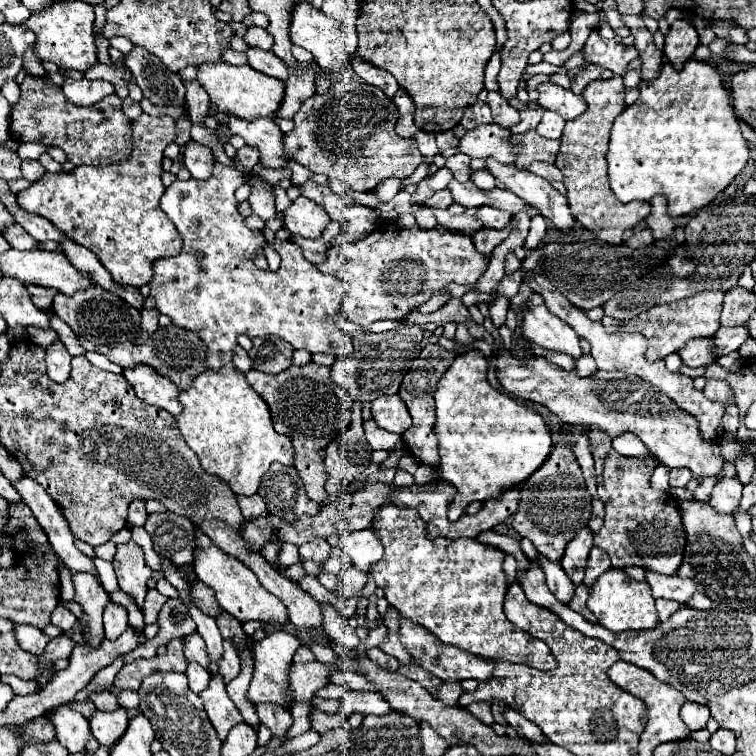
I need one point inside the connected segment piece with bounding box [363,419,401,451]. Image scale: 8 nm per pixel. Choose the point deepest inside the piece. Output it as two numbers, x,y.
379,439

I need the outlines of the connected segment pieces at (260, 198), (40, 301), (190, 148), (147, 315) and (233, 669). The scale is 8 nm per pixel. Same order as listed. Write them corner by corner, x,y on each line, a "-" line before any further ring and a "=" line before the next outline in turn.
253,185
249,203
251,203
253,215
261,217
265,223
275,217
275,199
263,185
=
27,287
31,301
39,307
39,309
47,309
53,303
53,297
59,293
55,289
45,289
45,287
=
191,141
185,147
183,163
191,171
193,179
205,181
207,177
211,177
211,171
215,167
215,155
213,155
213,151
209,151
209,147
=
143,309
141,311
141,329
155,331
159,327
159,311
157,309
=
225,639
223,641
223,655
221,659
217,661
217,667
219,667
219,673
223,675
225,683
229,683
231,679
235,679
239,673
241,673
241,657
239,657
239,649
237,645
231,641
231,639

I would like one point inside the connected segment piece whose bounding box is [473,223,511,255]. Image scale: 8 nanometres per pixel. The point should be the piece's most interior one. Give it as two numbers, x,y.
485,240

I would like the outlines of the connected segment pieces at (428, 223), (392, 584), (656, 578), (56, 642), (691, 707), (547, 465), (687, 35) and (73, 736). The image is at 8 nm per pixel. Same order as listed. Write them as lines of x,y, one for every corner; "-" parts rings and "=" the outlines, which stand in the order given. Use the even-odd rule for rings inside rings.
429,207
416,212
415,219
417,227
421,227
421,229
431,229
431,227
435,227
435,225
437,225
433,210
=
387,503
379,509
379,519
373,523
373,529
381,537
385,553
381,561
377,561
375,567
371,567
371,573
375,577
377,587
383,589
385,599
403,617
409,617
411,621
423,625
439,641
455,645
483,659
493,659
493,661
507,659
515,663
525,663
539,671
551,671
553,667
557,667
557,661
553,653
549,651
549,647
541,639
535,639
527,631
521,631
515,625
511,625
503,613
503,601
509,589
509,581
503,571
505,553
501,549
479,543
477,539
469,539
469,537
455,539
455,541
453,539
429,539
427,525
419,517
417,509
405,507
405,505
399,507
395,503
=
649,571
647,583
655,599
663,597
663,599
673,599
685,605
695,595
695,583
691,583
691,579
683,579
677,575
659,575
659,573
=
65,633
59,635
59,637
55,637
55,639
51,639
49,645
47,645
45,655
41,657
41,659
43,659
43,665
53,663
53,661
57,661
57,659
69,658
73,647
75,647
73,637
65,635
=
685,701
685,705
681,707
681,719
687,723
687,727
689,727
691,731
703,729
703,727
707,725
709,711
707,711
707,707
703,707
701,703
=
557,443
551,449
549,459
525,479
521,487
521,501
517,513
513,515
513,529
529,539
539,553
543,553
551,561
561,561
565,547
579,529
587,527
591,519
591,495
585,487
585,479
581,467
573,455
571,445
=
677,19
671,25
669,33
665,35
665,55
673,63
675,69
681,69
685,65
685,61
689,61
693,57
693,51
697,45
699,45
697,31
685,19
=
59,705
49,721
55,727
57,741
65,749
69,749
69,753
81,753
87,749
87,741
91,737
91,727
83,715
69,709
69,705

